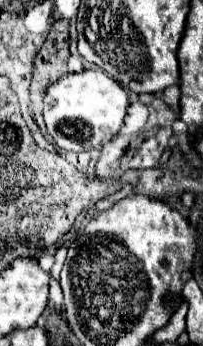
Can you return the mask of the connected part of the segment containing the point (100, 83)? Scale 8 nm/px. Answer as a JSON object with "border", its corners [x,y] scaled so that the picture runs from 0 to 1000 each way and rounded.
{"border":[[[419,199],[399,211],[330,211],[222,257],[212,344],[232,384],[291,431],[389,442],[557,402],[606,361],[626,309],[626,263],[567,228],[498,199]]]}

